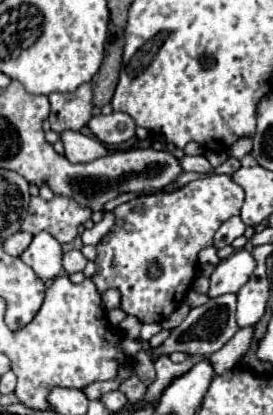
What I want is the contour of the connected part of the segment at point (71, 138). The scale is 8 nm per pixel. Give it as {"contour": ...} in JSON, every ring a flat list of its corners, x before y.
{"contour":[[64,131,60,135,60,139,64,143,66,159,70,163,90,163,90,161,104,157,108,153,106,147,98,139,78,133,78,131]]}

